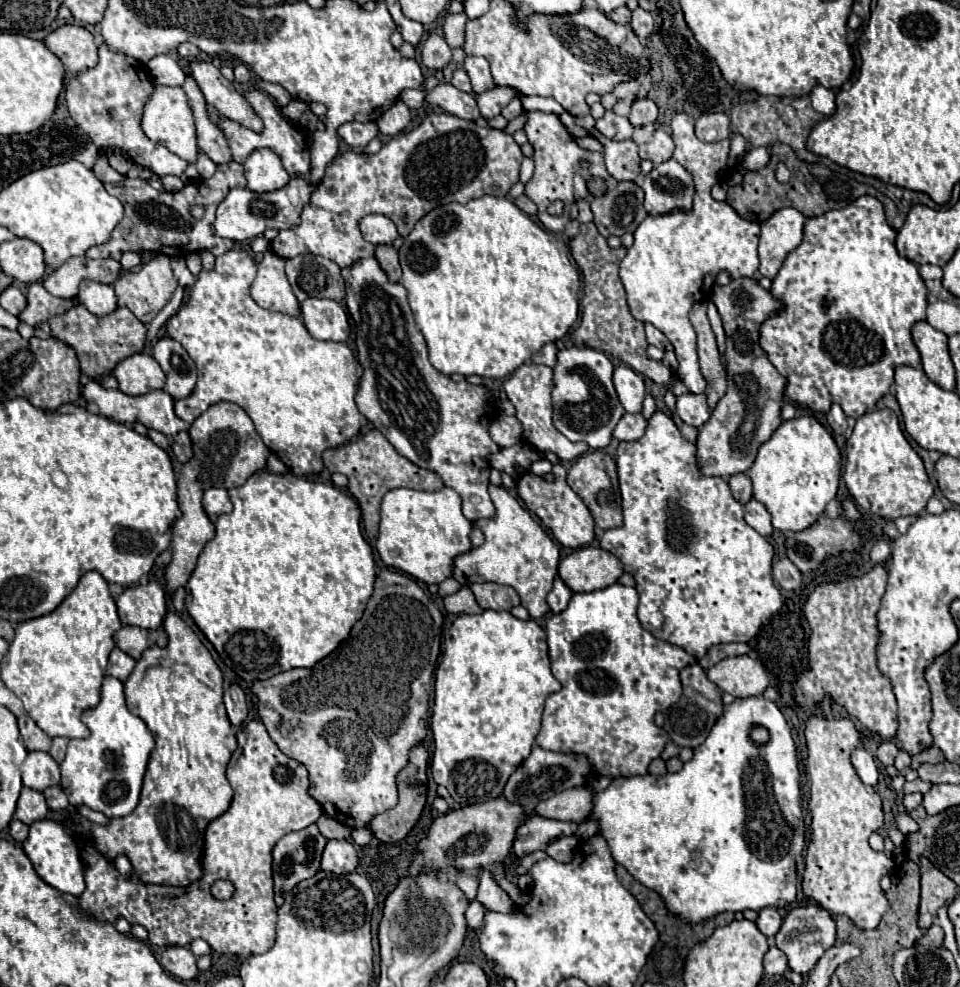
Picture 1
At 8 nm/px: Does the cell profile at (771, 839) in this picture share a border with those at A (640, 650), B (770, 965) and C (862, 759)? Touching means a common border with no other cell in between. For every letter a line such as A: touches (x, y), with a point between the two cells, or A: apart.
A: touches (631, 775)
B: apart
C: apart

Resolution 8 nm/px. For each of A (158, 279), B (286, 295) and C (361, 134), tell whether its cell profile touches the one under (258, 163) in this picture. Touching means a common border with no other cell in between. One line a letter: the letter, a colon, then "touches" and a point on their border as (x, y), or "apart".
A: apart
B: apart
C: apart

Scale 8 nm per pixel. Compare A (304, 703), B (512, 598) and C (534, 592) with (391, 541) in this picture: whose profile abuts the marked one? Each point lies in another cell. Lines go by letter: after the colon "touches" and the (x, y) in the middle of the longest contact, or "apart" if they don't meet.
A: touches (406, 573)
B: apart
C: touches (455, 560)

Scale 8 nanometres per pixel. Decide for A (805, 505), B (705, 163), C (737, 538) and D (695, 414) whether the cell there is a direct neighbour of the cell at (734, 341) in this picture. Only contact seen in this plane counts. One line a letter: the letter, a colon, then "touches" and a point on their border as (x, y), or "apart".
A: touches (761, 444)
B: touches (746, 276)
C: touches (699, 468)
D: touches (707, 420)

